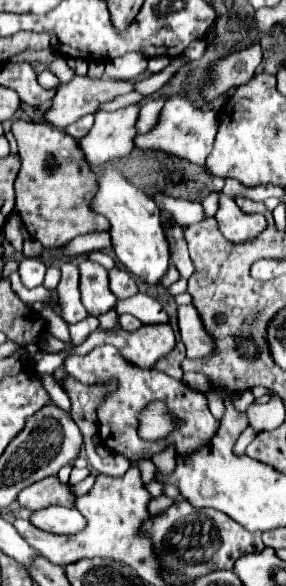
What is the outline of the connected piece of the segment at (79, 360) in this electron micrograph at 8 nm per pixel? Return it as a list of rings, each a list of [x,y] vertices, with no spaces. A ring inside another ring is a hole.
[[[97,346],[87,356],[71,356],[65,360],[65,370],[69,374],[73,374],[79,382],[89,384],[89,386],[117,382],[117,388],[113,392],[109,392],[97,408],[99,438],[103,440],[103,444],[109,450],[123,454],[131,464],[135,464],[141,458],[151,458],[151,454],[163,450],[167,444],[173,444],[179,456],[187,456],[193,450],[207,444],[219,428],[219,420],[209,412],[207,400],[201,392],[197,392],[197,390],[185,386],[183,382],[173,380],[167,374],[161,374],[157,370],[143,370],[143,368],[129,364],[129,360],[125,360],[121,356],[121,352],[117,352],[117,348],[113,348],[113,346]],[[155,400],[167,402],[167,408],[173,412],[173,416],[177,418],[179,424],[173,428],[173,432],[165,440],[147,442],[147,440],[141,440],[141,436],[137,432],[139,410],[145,410]]]

